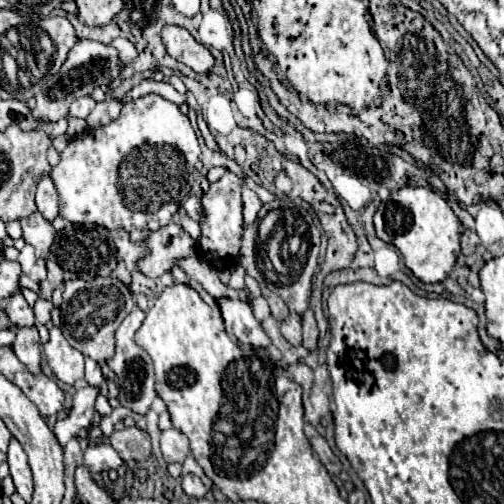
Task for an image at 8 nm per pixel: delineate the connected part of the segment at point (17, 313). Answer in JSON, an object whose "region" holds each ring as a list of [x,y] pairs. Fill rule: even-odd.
{"region":[[[15,292],[7,304],[5,304],[5,314],[7,318],[11,320],[11,324],[15,326],[33,326],[35,324],[35,316],[33,316],[33,310],[27,306],[25,298],[21,296],[21,292]]]}

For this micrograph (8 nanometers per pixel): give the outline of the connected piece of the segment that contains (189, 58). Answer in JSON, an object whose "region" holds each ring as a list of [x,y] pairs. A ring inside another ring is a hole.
{"region":[[[165,26],[161,32],[163,44],[167,52],[177,60],[193,68],[195,72],[207,74],[213,68],[213,56],[211,52],[199,44],[185,28],[181,26]]]}

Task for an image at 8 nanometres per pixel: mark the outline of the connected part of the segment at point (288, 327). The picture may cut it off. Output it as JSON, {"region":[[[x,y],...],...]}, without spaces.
{"region":[[[287,316],[287,320],[281,322],[281,334],[289,344],[301,346],[301,320],[297,316]]]}

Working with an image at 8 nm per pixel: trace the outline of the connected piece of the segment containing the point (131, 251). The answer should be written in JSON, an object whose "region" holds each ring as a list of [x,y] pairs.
{"region":[[[117,230],[113,234],[113,242],[117,248],[117,256],[125,262],[127,270],[135,270],[135,260],[143,256],[143,244],[141,242],[131,242],[129,234],[125,230]]]}

